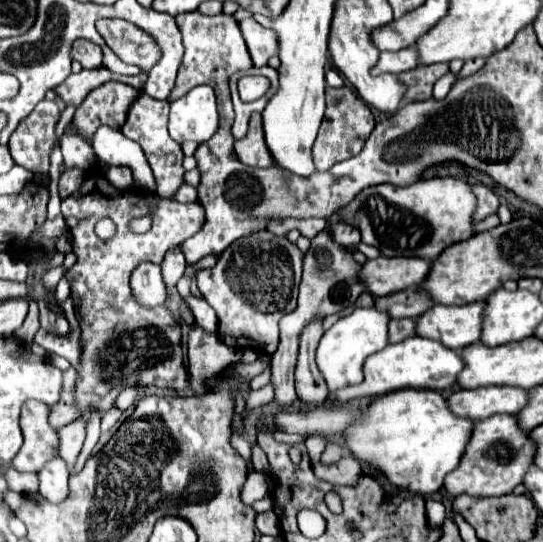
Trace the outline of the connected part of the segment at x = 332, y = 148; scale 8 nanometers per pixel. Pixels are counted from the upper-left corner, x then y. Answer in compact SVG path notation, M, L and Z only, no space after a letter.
M350 86L326 88L326 114L324 114L318 138L312 146L312 158L314 158L316 170L324 172L342 160L354 158L362 150L370 132L374 130L374 124L376 122L370 108L358 98L354 88Z

